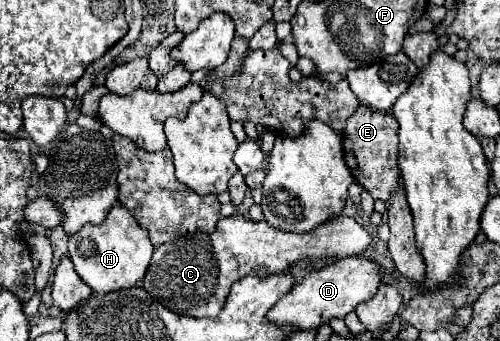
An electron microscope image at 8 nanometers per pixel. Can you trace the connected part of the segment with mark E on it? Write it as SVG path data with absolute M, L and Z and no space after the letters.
M359 106L357 112L347 120L343 130L345 160L353 178L373 196L373 200L387 202L399 188L399 166L397 166L397 120L391 112L379 112L367 106Z

